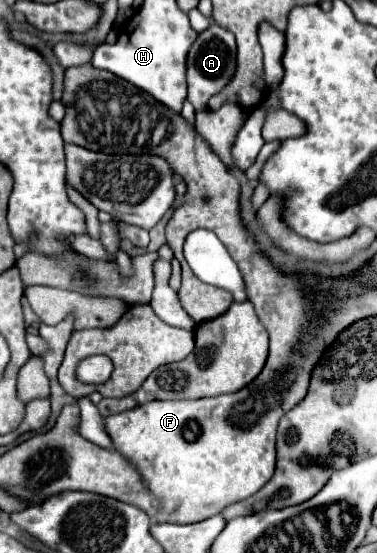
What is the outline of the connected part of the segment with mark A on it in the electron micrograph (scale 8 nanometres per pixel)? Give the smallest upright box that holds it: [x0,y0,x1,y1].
[188,25,236,111]

